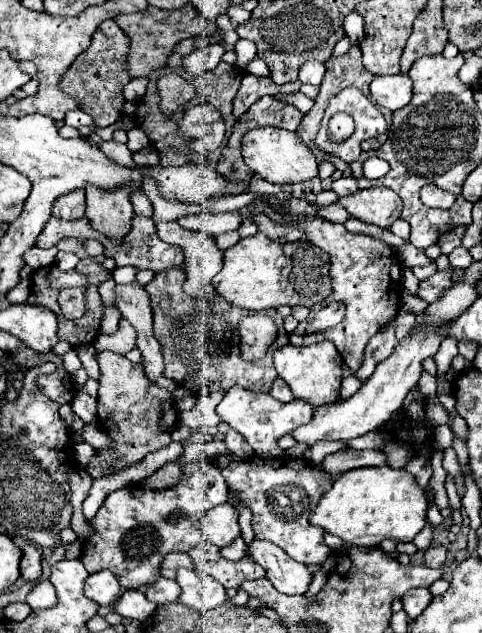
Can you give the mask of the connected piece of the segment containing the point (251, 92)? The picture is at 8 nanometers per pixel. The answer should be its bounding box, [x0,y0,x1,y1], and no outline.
[234,75,300,117]

